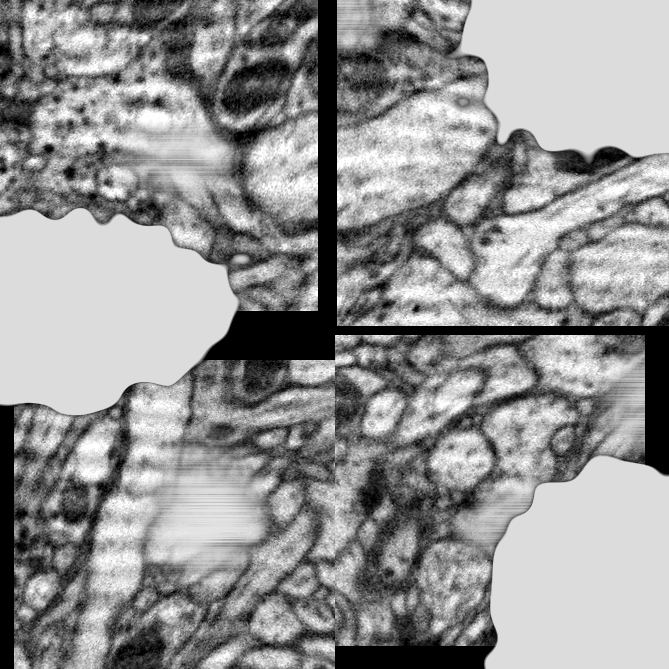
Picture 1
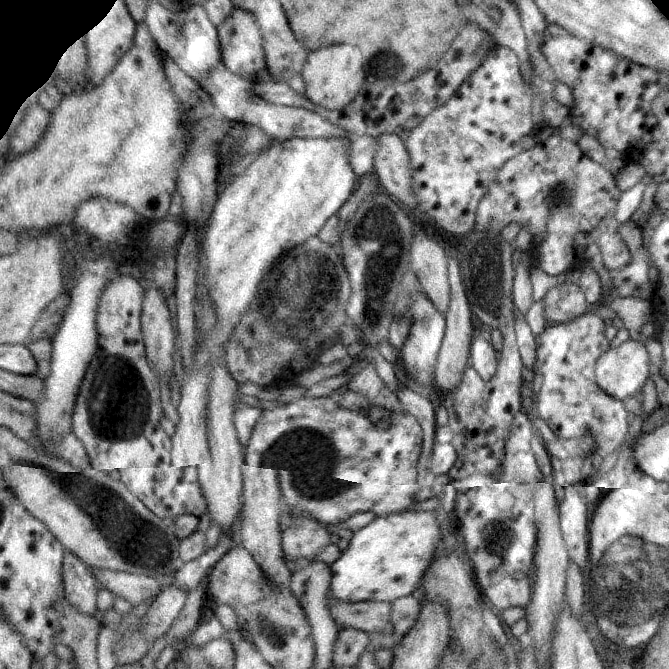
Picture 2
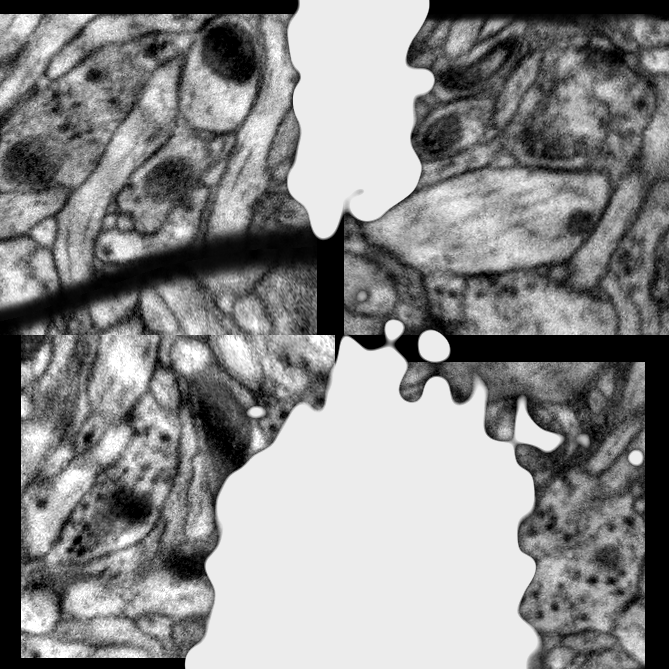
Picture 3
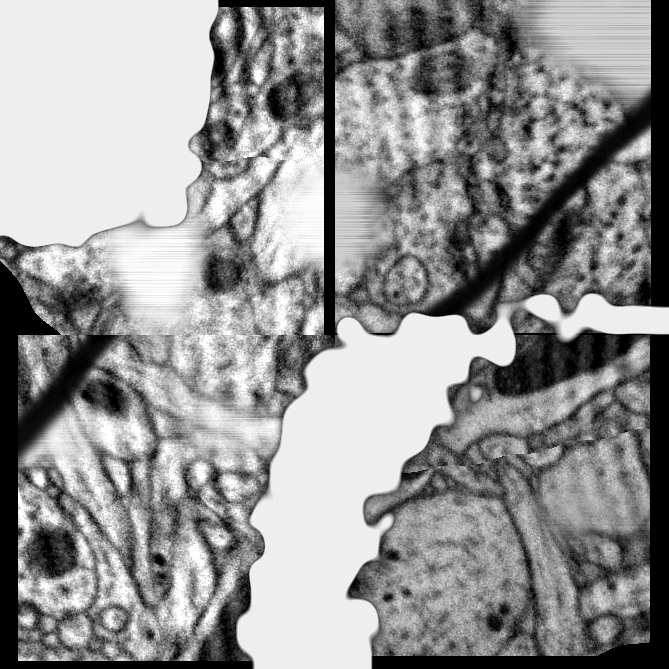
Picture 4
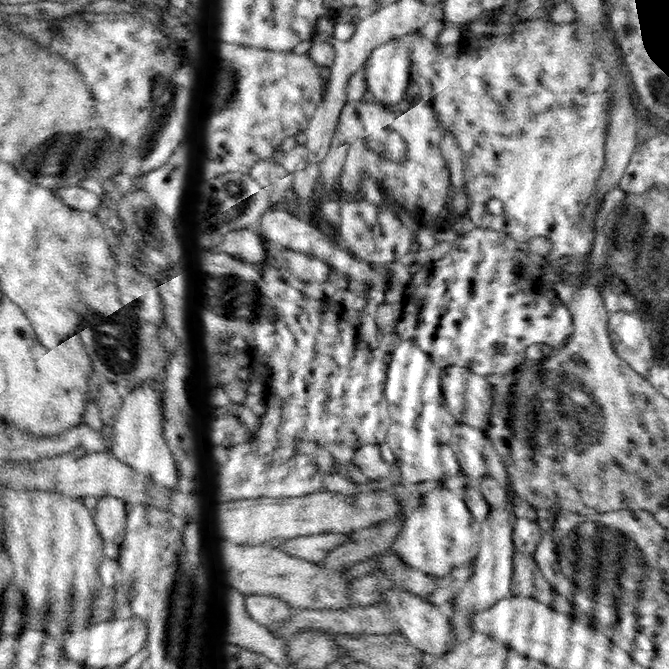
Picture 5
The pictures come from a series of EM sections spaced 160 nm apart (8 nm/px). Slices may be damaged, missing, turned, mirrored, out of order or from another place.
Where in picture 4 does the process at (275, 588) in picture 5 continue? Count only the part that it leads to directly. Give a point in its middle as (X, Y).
(194, 575)

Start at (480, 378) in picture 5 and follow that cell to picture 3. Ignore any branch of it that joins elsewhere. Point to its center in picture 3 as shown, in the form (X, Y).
(6, 214)

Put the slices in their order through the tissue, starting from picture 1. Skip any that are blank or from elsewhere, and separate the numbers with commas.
1, 2, 3, 4, 5

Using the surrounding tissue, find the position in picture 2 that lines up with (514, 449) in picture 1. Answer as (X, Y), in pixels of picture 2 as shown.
(582, 419)

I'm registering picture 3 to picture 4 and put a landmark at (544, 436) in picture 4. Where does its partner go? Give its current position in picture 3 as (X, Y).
(69, 632)

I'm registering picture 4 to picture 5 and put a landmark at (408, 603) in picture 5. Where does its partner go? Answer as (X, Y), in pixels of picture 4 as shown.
(169, 440)

